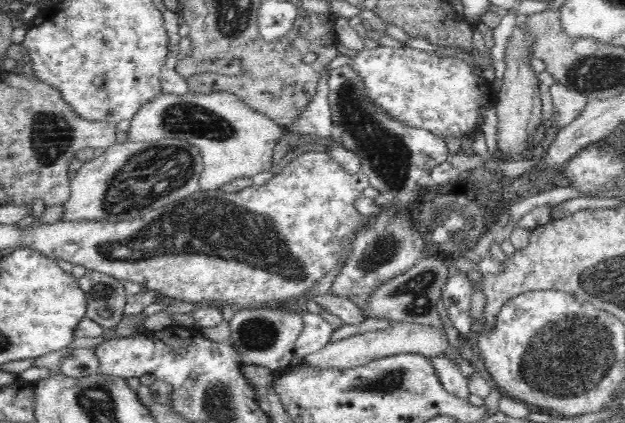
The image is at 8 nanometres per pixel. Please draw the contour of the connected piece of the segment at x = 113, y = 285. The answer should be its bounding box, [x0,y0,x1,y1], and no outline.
[78,270,129,329]

